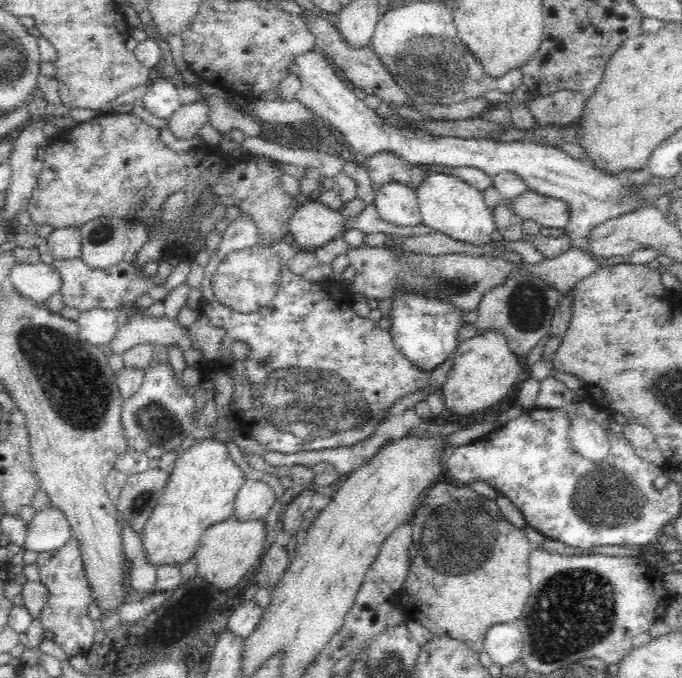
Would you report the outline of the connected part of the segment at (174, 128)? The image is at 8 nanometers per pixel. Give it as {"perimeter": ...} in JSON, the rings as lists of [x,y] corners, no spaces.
{"perimeter":[[[204,100],[182,104],[173,112],[172,117],[167,119],[168,129],[176,138],[193,138],[207,127],[209,112],[209,106]]]}

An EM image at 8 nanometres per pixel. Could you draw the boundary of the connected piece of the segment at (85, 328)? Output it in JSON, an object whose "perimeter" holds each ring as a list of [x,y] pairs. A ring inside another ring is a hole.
{"perimeter":[[[91,308],[80,312],[77,323],[80,338],[93,348],[109,343],[120,326],[116,310],[105,308]]]}

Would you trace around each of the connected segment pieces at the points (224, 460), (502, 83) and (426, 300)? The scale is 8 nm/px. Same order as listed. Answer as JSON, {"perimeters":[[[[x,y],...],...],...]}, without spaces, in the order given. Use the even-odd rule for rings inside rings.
{"perimeters":[[[[197,439],[187,450],[178,450],[177,459],[169,474],[164,492],[140,534],[147,562],[154,566],[168,563],[179,565],[186,562],[186,559],[192,558],[202,538],[202,533],[210,525],[232,517],[237,492],[245,480],[244,472],[232,461],[223,439]]],[[[414,1],[389,9],[379,16],[370,45],[396,84],[418,102],[450,105],[482,98],[490,90],[512,93],[523,83],[521,67],[503,77],[486,75],[482,63],[460,41],[452,12],[438,1]]],[[[406,290],[392,297],[391,303],[391,341],[395,349],[410,359],[416,369],[430,372],[446,358],[453,356],[456,346],[459,345],[456,334],[462,326],[462,309],[438,297],[426,297]]]]}

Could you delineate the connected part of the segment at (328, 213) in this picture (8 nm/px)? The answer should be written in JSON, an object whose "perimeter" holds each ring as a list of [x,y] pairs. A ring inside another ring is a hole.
{"perimeter":[[[320,202],[300,204],[289,220],[289,231],[304,250],[316,250],[342,236],[344,223],[340,211]]]}

